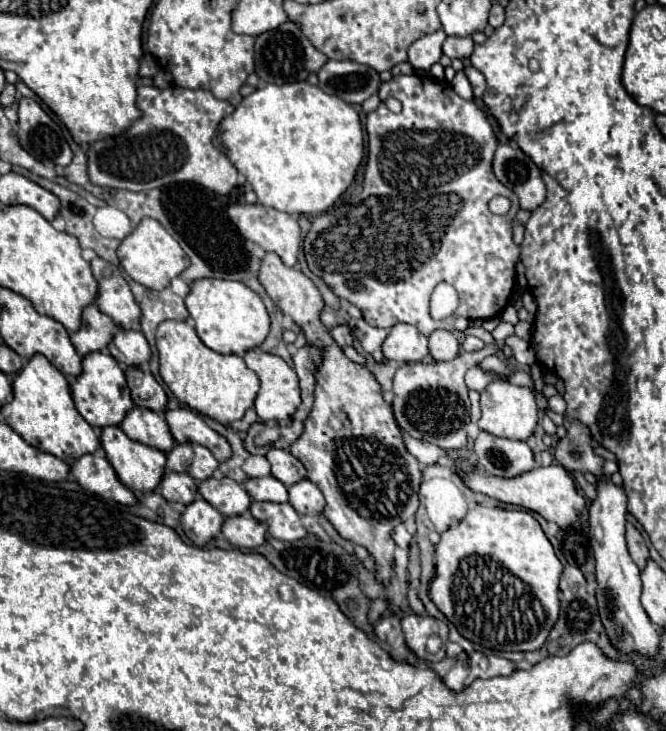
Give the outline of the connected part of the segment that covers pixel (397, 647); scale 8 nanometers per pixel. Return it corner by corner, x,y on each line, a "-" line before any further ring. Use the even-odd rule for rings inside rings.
386,616
380,618
374,624
374,634
376,638
388,646
388,652
392,656
392,660
396,662
406,662
412,666
418,666
418,660
414,658
414,654
406,648
404,644
404,634
400,630
400,620
396,616

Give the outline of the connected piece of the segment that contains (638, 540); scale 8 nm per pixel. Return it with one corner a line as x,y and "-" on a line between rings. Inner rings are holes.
632,524
626,526
626,542
628,542
628,552
630,552
632,560
636,562
636,566
640,570
644,570
648,560
650,560
650,552
642,540
642,534

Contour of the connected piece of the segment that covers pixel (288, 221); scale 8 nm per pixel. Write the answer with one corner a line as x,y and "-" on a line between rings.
234,204
228,208
228,216
232,218
232,222
236,224
236,228
240,230
240,234
250,240
260,244
266,252
274,252
280,256
280,260
286,266
294,266
296,264
296,256
298,256
298,248
300,248
300,226
298,220
286,212
278,212
272,208
264,208
260,204

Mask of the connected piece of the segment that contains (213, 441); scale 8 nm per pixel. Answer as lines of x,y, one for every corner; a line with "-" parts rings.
174,408
174,410
166,410
164,412
170,434
176,442
184,444
184,442
198,442
202,446
206,446
218,462
224,462
226,458
230,458
230,446
228,442
214,432
212,428
208,428
204,424
204,420
200,416
196,416
196,412
192,412
190,408

